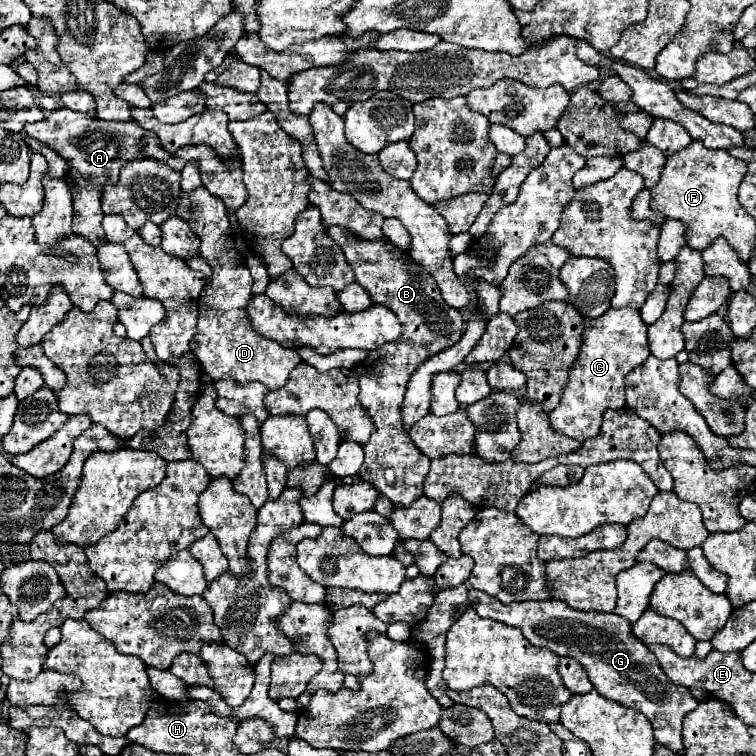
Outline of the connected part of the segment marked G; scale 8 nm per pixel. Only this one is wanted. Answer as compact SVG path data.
M470 588L472 608L484 616L508 626L516 626L534 646L548 648L558 656L572 656L584 664L592 686L610 700L616 700L632 710L642 712L652 728L658 744L672 752L684 754L682 718L692 712L700 702L692 696L690 688L668 680L660 668L656 656L632 634L628 620L612 614L572 610L560 600L524 602L524 604L500 604L500 600Z

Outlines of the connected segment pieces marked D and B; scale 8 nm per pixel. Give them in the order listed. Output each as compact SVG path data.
M206 188L182 192L176 216L186 220L196 236L200 236L200 256L212 266L212 282L200 294L198 334L190 340L190 350L198 356L204 372L214 382L228 376L236 384L258 380L270 390L284 386L290 372L296 368L296 364L300 364L302 358L294 348L286 348L276 340L268 340L252 328L248 318L248 302L252 298L250 288L254 280L246 268L244 258L234 248L234 232L228 228L228 212L224 202L212 196Z
M330 226L326 228L326 232L344 250L346 260L354 270L356 282L368 290L376 304L390 308L402 322L400 340L370 352L368 358L356 368L356 372L360 374L358 400L376 424L376 432L364 444L366 460L358 476L366 482L372 482L396 506L410 506L412 500L424 494L422 484L430 470L430 458L426 458L416 448L416 444L412 444L402 424L402 402L406 384L410 382L410 376L418 364L460 340L464 320L460 310L448 306L442 300L436 280L432 280L426 268L414 262L400 246L388 240L358 238L342 226Z

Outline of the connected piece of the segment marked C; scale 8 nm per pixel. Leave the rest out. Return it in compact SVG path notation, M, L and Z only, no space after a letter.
M610 308L604 316L586 320L580 356L572 366L568 388L564 390L560 404L548 414L552 430L570 436L576 442L584 442L600 432L602 414L608 408L618 410L626 406L624 376L650 356L646 330L648 326L634 308Z

